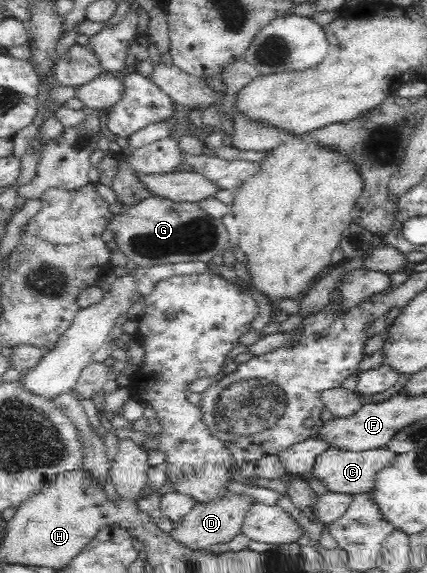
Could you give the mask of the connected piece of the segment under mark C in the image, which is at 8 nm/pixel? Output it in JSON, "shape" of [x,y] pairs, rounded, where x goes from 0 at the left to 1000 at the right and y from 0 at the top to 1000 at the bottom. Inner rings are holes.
{"shape":[[[768,782],[754,794],[740,798],[735,818],[726,832],[752,838],[773,859],[796,862],[834,862],[871,859],[881,852],[881,832],[895,818],[918,812],[930,791],[913,782],[852,785],[822,789],[801,782]]]}

